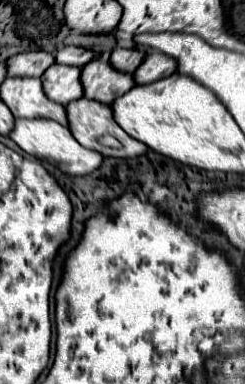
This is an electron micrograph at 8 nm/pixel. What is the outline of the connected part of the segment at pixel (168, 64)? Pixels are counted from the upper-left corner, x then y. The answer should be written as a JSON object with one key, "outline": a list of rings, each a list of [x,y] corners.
{"outline":[[[147,49],[147,57],[139,65],[139,69],[133,73],[133,77],[135,77],[137,85],[145,85],[145,83],[153,83],[163,77],[169,77],[175,71],[177,71],[175,59],[171,59],[169,55],[163,55],[155,49]]]}

